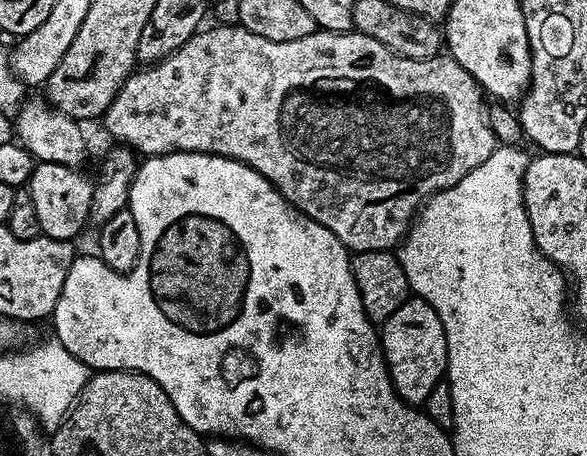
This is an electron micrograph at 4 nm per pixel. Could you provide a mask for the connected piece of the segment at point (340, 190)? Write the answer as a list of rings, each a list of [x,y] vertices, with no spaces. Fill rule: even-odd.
[[[215,24],[212,27],[212,30],[200,29],[199,33],[169,57],[131,73],[121,84],[117,96],[113,96],[106,112],[101,115],[104,128],[115,137],[116,143],[129,146],[143,156],[177,154],[184,150],[190,154],[220,154],[223,158],[244,162],[265,176],[265,180],[275,186],[286,202],[297,207],[305,216],[317,220],[317,224],[329,228],[329,232],[333,232],[333,236],[337,236],[337,240],[341,240],[348,251],[391,250],[398,247],[410,230],[419,207],[431,195],[457,185],[469,172],[473,172],[473,168],[477,168],[477,164],[489,160],[496,148],[495,134],[487,123],[483,102],[485,91],[450,56],[406,58],[385,48],[385,44],[373,40],[373,36],[358,32],[316,29],[314,34],[301,36],[301,40],[270,42],[265,40],[265,36],[257,36],[238,24]]]

